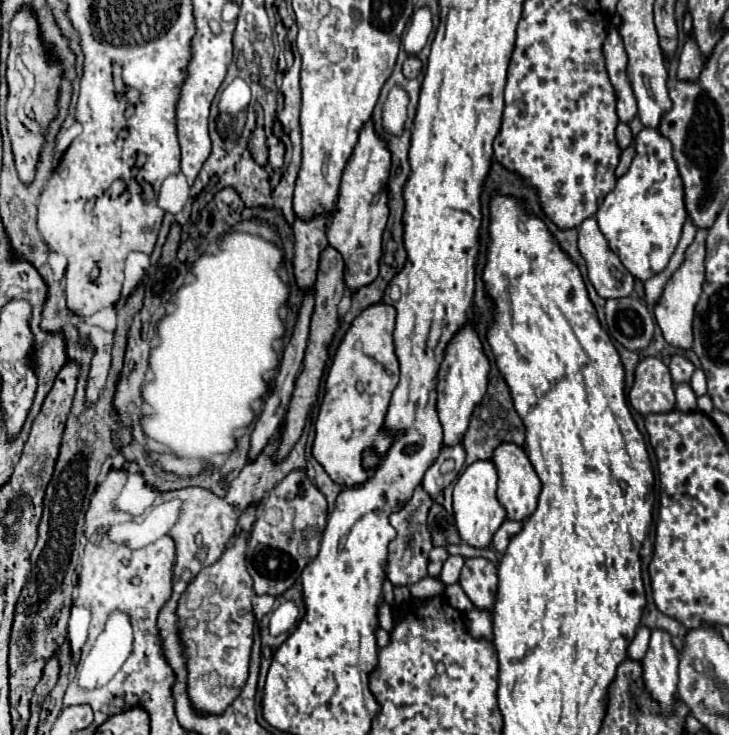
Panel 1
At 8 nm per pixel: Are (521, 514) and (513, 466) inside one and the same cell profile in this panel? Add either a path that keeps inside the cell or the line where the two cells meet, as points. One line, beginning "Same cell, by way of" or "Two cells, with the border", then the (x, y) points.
Same cell, by way of (518, 503), (513, 486)

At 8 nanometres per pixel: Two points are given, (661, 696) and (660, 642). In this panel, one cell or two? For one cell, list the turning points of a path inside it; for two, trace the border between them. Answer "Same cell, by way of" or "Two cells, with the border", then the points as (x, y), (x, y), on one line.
Same cell, by way of (651, 668)

